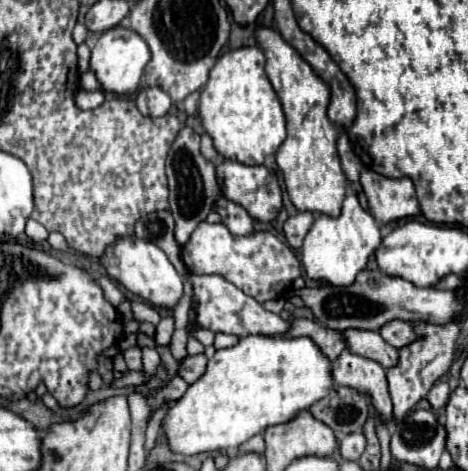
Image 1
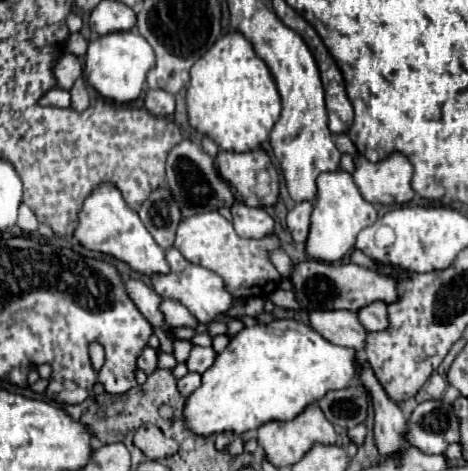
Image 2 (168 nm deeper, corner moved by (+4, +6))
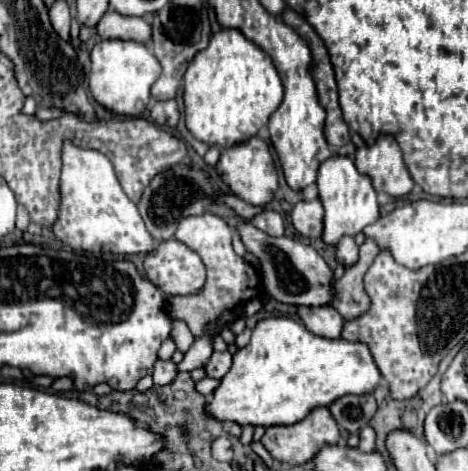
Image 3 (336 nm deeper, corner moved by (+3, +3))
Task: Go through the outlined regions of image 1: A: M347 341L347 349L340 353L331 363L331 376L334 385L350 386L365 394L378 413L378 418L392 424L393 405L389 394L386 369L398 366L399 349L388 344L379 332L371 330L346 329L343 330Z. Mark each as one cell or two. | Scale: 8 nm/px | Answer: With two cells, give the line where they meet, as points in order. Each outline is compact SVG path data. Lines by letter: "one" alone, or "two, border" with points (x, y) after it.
A: two, border (347, 349), (374, 359), (385, 369)

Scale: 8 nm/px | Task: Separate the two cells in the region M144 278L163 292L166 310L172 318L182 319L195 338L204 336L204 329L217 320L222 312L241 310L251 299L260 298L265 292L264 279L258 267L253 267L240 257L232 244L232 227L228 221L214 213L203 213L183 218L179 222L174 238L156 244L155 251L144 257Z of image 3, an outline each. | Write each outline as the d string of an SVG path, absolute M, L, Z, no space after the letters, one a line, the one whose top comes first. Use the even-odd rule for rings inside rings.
M203 213L183 218L174 239L195 251L206 267L206 283L196 295L176 295L166 298L166 310L172 318L182 319L195 338L204 336L204 329L217 320L222 312L241 310L251 299L260 298L265 292L264 279L258 267L253 267L240 257L232 244L232 227L228 221L214 213Z
M169 239L156 244L155 251L144 257L144 278L153 283L157 289L163 292L165 298L176 295L199 294L206 283L206 267L203 260L195 251L180 243L177 239Z

